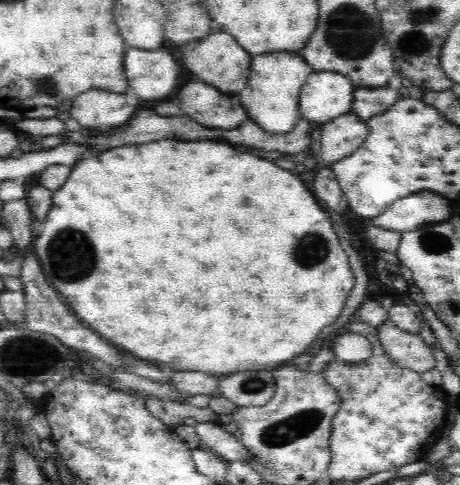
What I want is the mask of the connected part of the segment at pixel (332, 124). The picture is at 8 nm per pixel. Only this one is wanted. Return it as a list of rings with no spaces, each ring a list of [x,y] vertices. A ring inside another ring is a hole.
[[[352,112],[322,125],[319,150],[322,164],[331,165],[351,155],[369,135],[366,121]]]

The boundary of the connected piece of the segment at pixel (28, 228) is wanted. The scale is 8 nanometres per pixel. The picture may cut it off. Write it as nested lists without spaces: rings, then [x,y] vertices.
[[[27,198],[3,202],[1,215],[9,227],[10,234],[15,240],[14,249],[21,252],[32,240],[32,226],[34,221],[27,203]]]

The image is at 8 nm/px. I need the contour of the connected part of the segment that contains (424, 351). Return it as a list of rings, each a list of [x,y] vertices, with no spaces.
[[[386,320],[377,329],[385,354],[390,356],[400,368],[426,372],[436,366],[432,350],[419,334],[406,332],[391,320]]]

